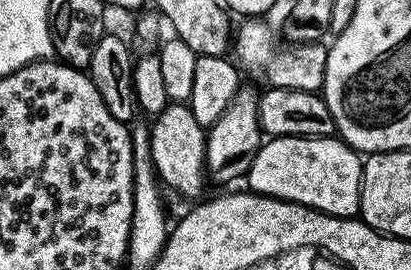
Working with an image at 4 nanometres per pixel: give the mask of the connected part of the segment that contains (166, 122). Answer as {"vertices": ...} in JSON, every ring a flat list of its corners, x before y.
{"vertices":[[168,103,161,112,154,114,152,121,155,122,150,122,149,125,151,154,160,182,168,190,171,188,173,192,180,193,183,197,202,198,207,163,207,134,204,126,199,125,197,119,193,119,190,104]]}

